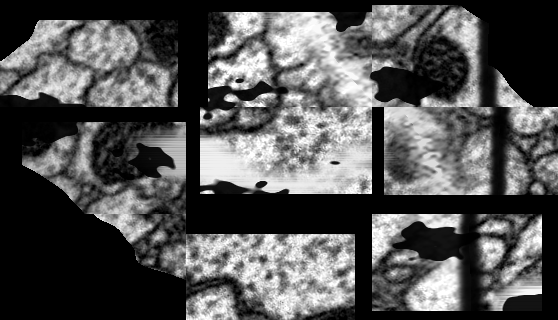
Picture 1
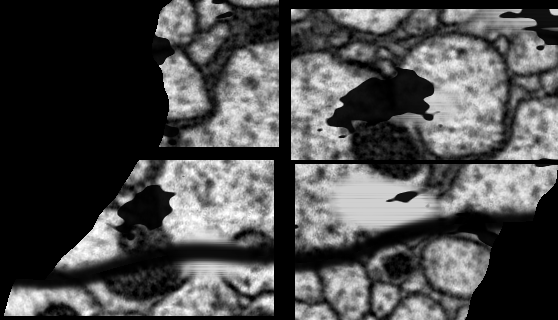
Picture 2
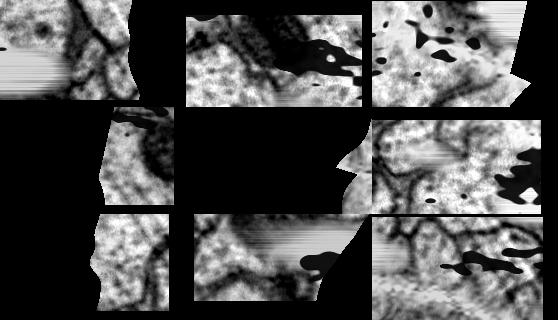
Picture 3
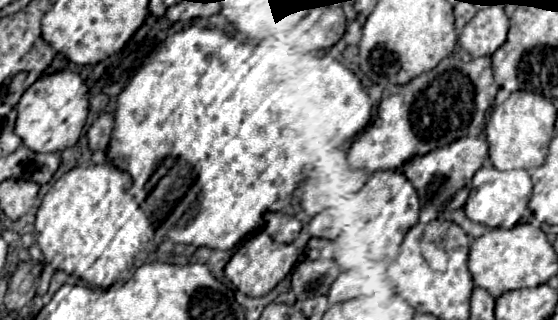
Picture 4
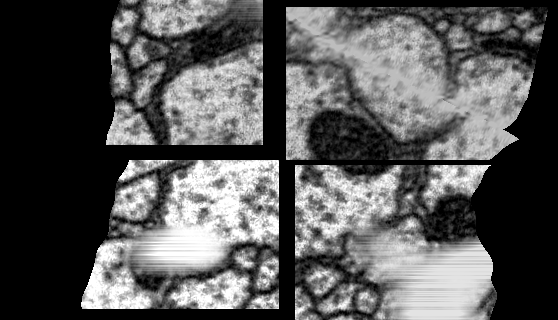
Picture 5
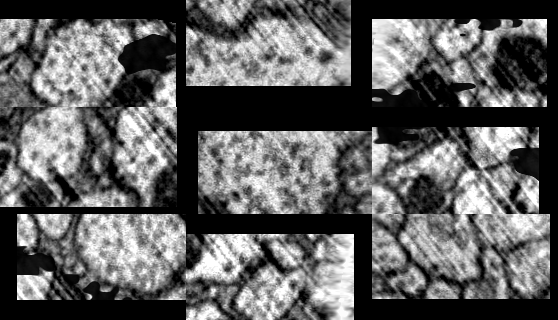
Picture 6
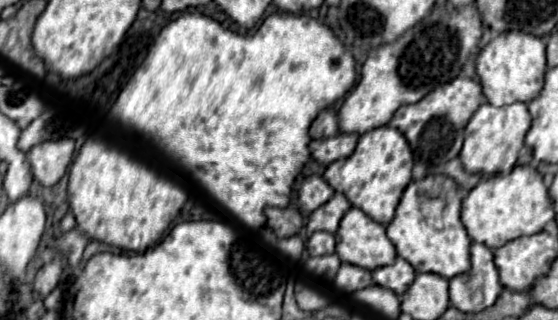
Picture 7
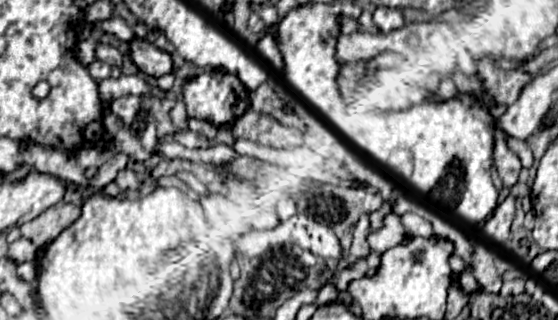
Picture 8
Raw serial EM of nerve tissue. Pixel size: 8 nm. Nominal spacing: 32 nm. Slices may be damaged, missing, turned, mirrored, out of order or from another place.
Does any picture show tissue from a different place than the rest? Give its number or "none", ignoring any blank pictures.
8

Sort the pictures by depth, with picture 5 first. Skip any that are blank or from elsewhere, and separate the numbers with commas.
5, 7, 6, 4, 3, 2, 1

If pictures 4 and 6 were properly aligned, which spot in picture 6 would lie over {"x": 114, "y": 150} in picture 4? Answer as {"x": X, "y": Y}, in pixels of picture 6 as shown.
{"x": 120, "y": 170}

